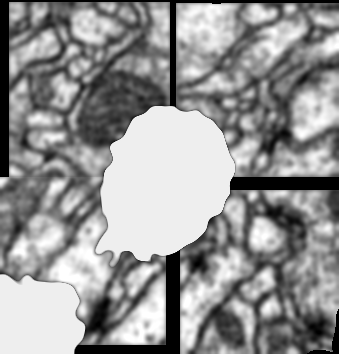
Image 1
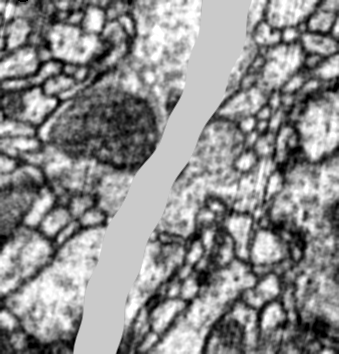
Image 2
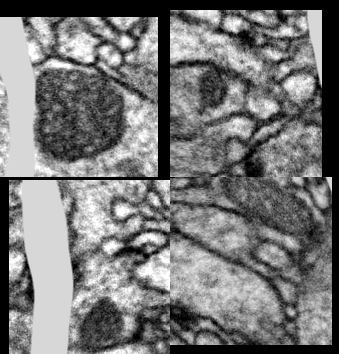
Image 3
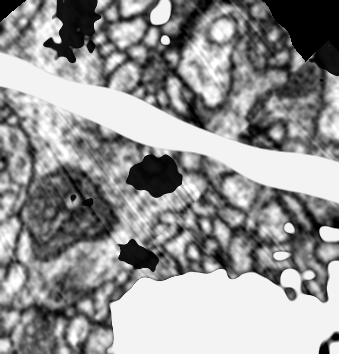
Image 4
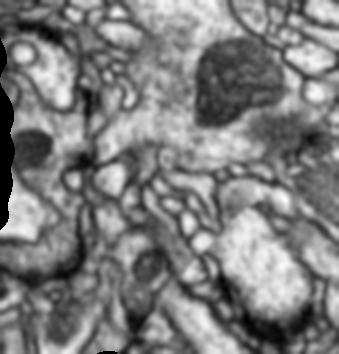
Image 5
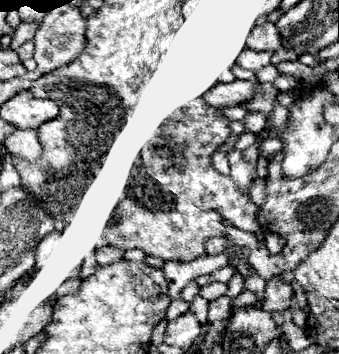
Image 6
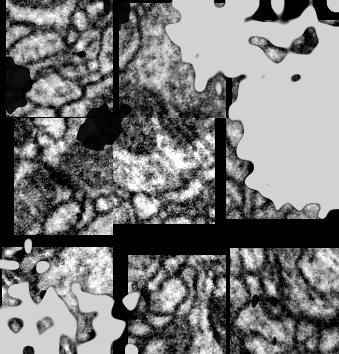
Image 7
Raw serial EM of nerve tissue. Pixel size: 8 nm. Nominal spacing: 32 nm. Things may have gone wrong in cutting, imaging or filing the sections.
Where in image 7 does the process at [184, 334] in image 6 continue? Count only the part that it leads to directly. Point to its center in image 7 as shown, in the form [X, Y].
[173, 294]

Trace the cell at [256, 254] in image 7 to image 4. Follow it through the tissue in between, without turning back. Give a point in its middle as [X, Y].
[275, 224]

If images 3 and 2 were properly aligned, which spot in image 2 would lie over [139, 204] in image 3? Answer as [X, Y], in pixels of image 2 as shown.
[248, 141]

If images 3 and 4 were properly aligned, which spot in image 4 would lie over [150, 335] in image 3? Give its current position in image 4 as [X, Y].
[281, 55]

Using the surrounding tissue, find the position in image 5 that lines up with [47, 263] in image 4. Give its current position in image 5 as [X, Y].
[281, 103]

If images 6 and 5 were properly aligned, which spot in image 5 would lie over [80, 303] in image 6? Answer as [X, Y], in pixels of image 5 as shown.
[276, 241]

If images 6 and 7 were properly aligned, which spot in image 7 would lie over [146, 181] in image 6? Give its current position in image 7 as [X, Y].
[130, 124]

